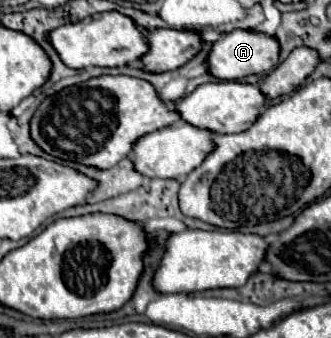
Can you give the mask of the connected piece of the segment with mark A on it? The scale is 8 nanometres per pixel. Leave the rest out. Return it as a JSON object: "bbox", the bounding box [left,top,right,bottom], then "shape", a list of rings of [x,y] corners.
{"bbox":[206,29,280,81],"shape":[[[234,29],[230,33],[224,33],[210,49],[210,53],[206,55],[206,63],[208,63],[208,71],[220,79],[220,81],[236,81],[242,79],[246,75],[254,75],[254,73],[268,73],[270,69],[274,69],[278,65],[278,55],[280,55],[280,45],[274,37],[266,37],[254,31],[242,31],[242,29]]]}

